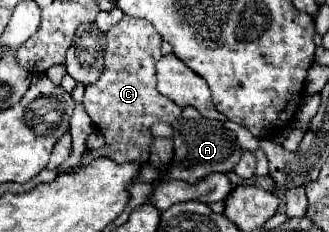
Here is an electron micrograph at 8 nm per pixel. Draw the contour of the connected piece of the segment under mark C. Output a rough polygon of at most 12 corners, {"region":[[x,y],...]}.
{"region":[[125,16],[107,32],[105,68],[83,104],[105,146],[147,162],[153,124],[181,108],[157,90],[161,36]]}

